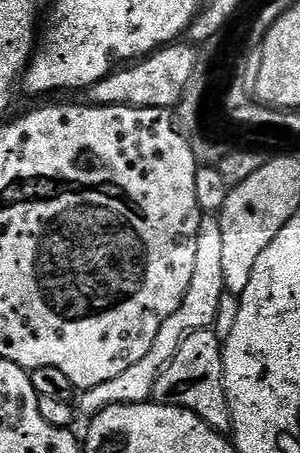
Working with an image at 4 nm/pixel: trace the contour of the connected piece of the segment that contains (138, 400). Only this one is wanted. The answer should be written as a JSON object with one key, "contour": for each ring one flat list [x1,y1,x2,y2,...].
{"contour":[[203,216,200,231,196,239,196,271,192,271,192,283,188,283,188,293,184,295,184,303,160,327,160,335,156,335,156,343,152,343,152,351,140,359,140,363,132,363,128,371,116,375,116,379,108,379,108,383,100,383,100,387,81,390,76,397,76,409,83,418,89,419,101,409,113,405,140,405,149,402,154,396,154,384,162,370,168,367,172,355,180,347,180,343,189,333,213,326,222,294,226,292,224,283,224,267,222,266,222,236,220,220,217,216]]}

